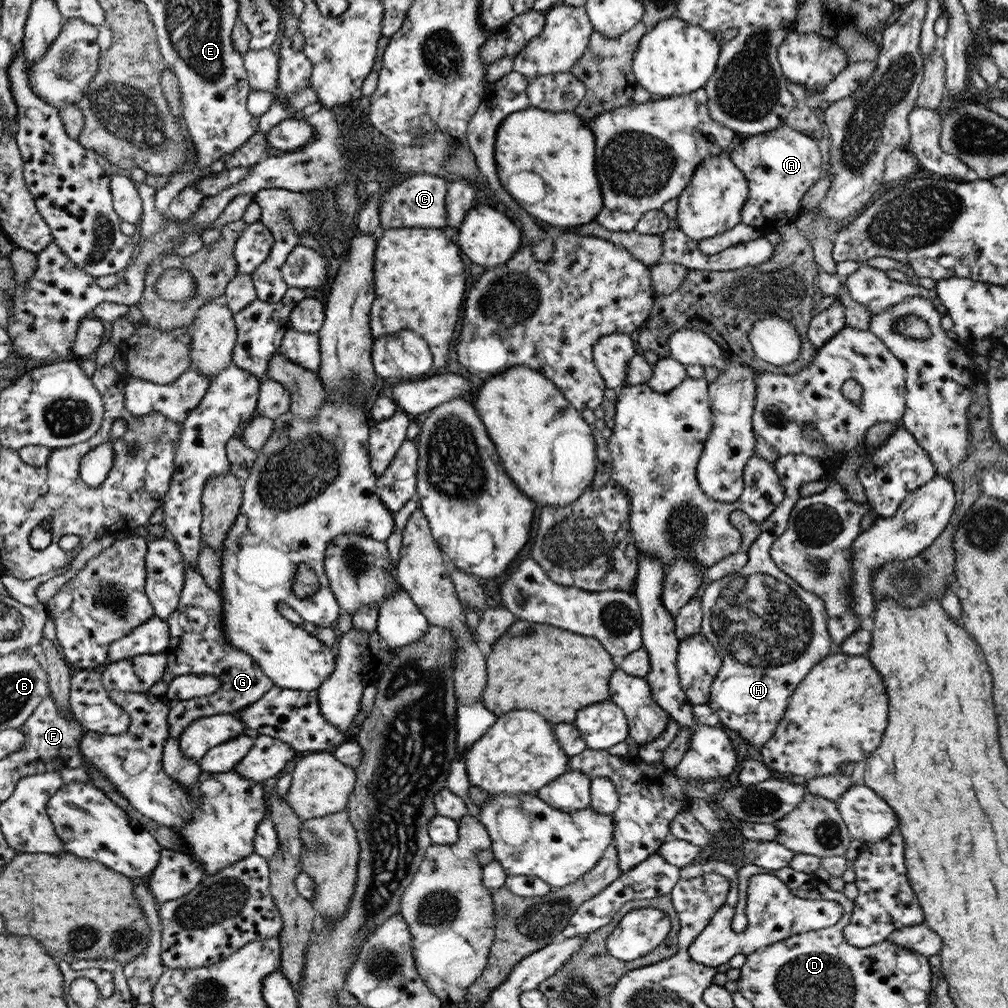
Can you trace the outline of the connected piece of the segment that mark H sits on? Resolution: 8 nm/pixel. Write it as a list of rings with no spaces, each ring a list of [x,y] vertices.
[[[805,454],[779,456],[775,461],[775,471],[785,488],[784,499],[759,526],[760,536],[748,548],[748,562],[738,572],[720,580],[707,582],[700,595],[703,610],[701,634],[712,644],[722,657],[720,670],[711,686],[708,706],[720,717],[720,725],[744,740],[750,746],[762,748],[776,730],[788,708],[788,701],[796,687],[804,680],[811,668],[824,657],[833,653],[833,642],[827,629],[828,613],[825,602],[812,592],[804,590],[785,572],[774,564],[770,549],[775,540],[788,528],[792,509],[800,500],[798,488],[805,482],[820,481],[824,467],[816,459]]]

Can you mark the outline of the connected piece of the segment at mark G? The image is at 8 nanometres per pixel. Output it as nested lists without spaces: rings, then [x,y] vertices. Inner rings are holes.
[[[186,564],[184,565],[186,582],[182,592],[182,599],[178,610],[167,620],[171,633],[170,646],[164,652],[167,655],[167,670],[170,670],[175,677],[184,674],[214,675],[221,680],[221,687],[218,692],[210,696],[196,696],[183,704],[172,704],[170,708],[170,716],[168,716],[168,719],[170,719],[170,738],[168,738],[163,752],[163,768],[167,771],[168,776],[174,778],[182,787],[191,787],[196,784],[202,770],[198,763],[182,751],[180,736],[182,736],[184,730],[195,720],[220,713],[234,713],[250,706],[256,700],[262,699],[274,686],[275,681],[259,667],[259,663],[254,657],[236,649],[232,642],[226,641],[222,628],[222,605],[219,593],[207,584],[199,569],[190,569],[188,571]]]

